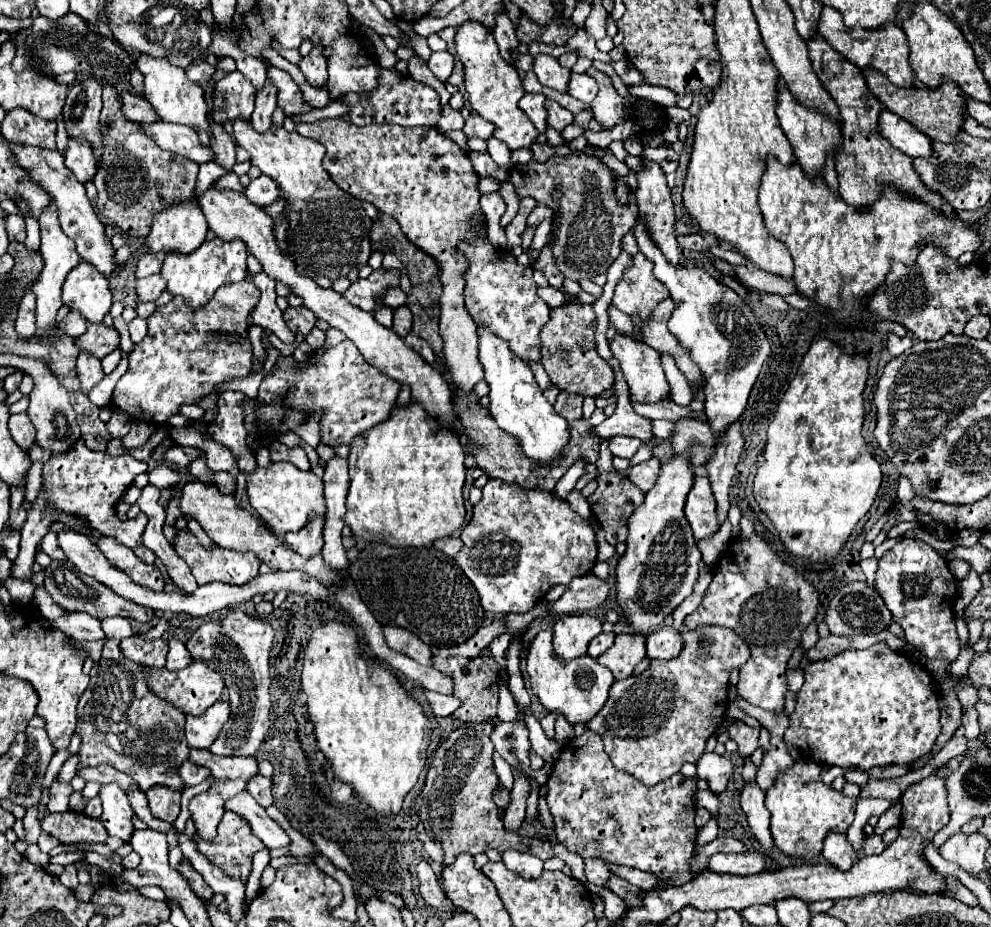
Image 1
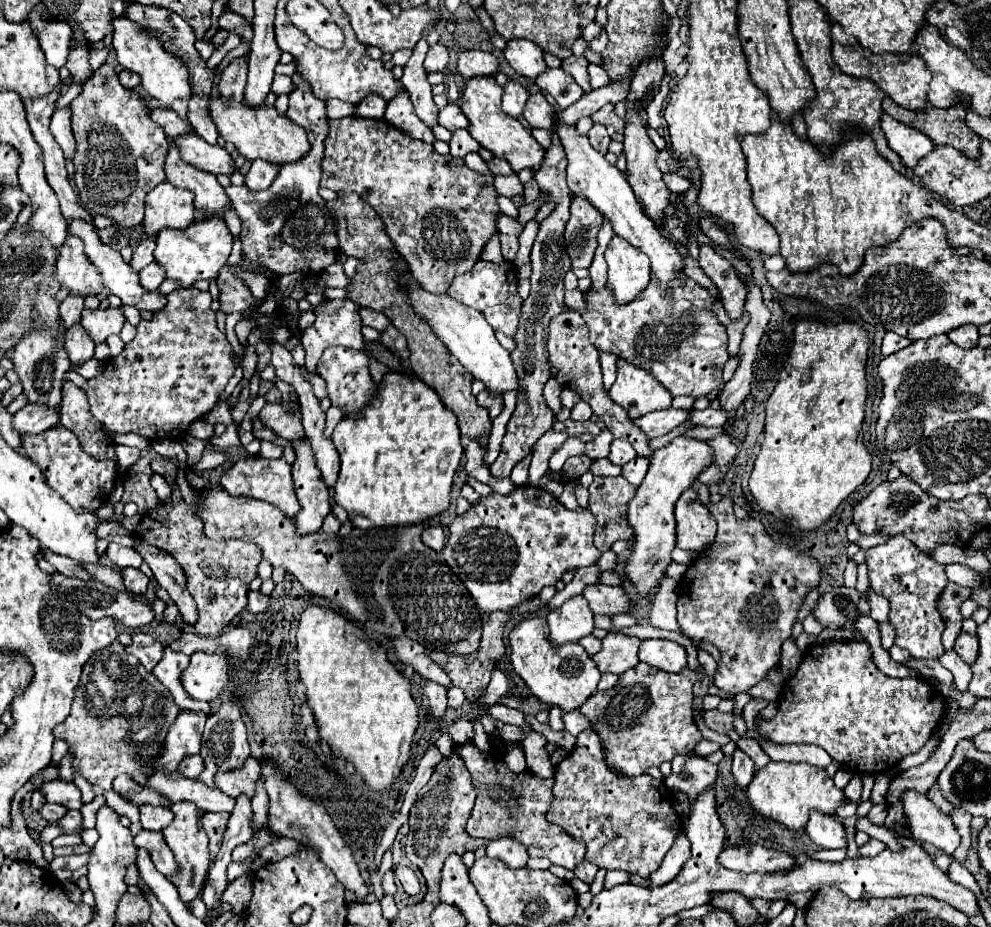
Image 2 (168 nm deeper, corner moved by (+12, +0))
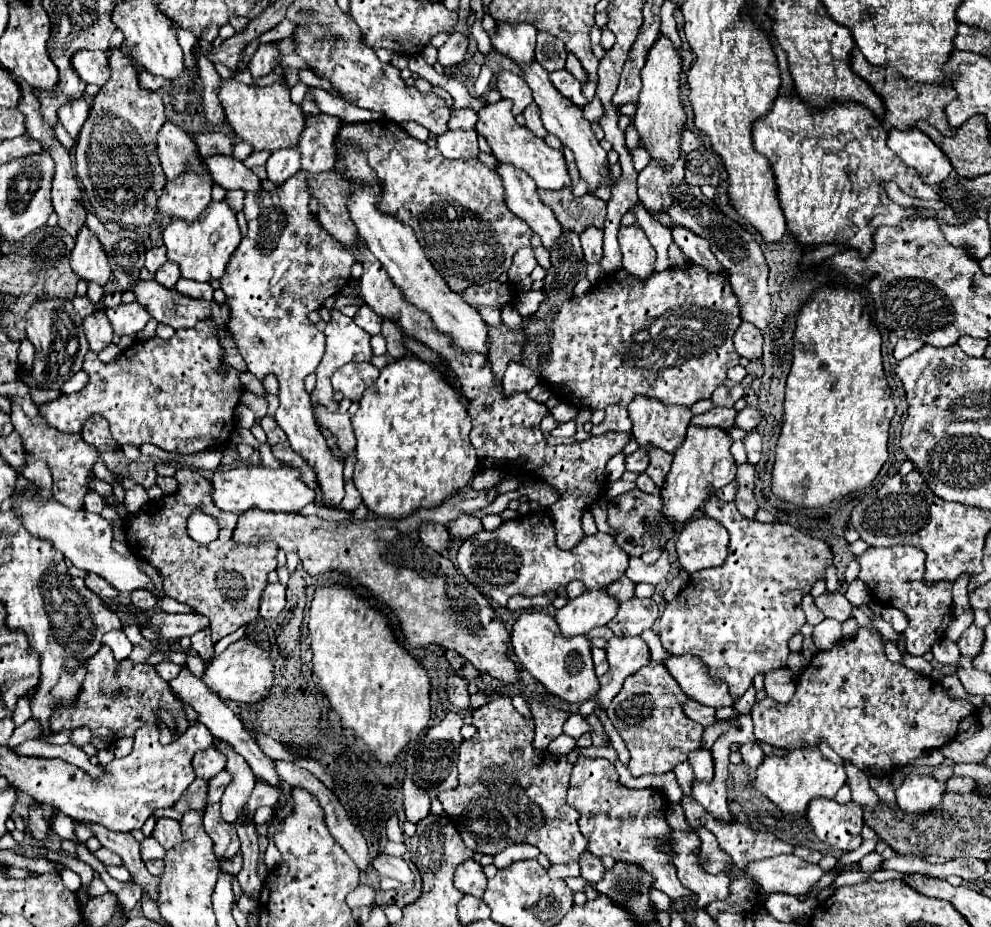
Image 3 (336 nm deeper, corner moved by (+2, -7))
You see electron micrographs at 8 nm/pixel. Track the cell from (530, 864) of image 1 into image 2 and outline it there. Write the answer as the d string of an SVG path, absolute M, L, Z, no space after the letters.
M512 839L490 841L486 845L486 855L492 859L504 861L512 869L520 869L528 861L528 851L524 849L524 845L520 845L518 841L512 841Z

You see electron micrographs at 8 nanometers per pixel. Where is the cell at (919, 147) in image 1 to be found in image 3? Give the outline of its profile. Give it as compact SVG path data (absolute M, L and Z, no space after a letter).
M892 128L888 132L888 148L894 150L906 166L914 168L922 182L930 186L938 186L954 170L946 154L916 128Z

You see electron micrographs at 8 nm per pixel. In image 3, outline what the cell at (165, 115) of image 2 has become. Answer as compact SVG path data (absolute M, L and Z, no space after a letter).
M208 132L194 136L194 144L202 156L212 154L232 154L232 140L220 132Z

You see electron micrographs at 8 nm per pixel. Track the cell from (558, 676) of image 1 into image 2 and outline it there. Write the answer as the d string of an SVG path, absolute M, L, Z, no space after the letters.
M544 617L522 619L508 635L510 641L510 659L514 671L526 681L530 691L544 703L556 705L562 711L578 709L594 691L600 681L600 671L594 661L588 657L582 645L552 645L548 639L548 625Z

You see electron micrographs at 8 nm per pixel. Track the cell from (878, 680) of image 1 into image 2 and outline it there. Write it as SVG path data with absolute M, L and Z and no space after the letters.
M838 641L838 643L818 643L810 651L804 653L804 657L802 657L802 661L800 661L794 677L790 677L786 681L786 685L784 685L784 693L782 693L782 701L778 705L776 717L772 717L772 719L760 719L760 717L756 717L756 727L758 727L760 735L764 735L766 739L770 739L774 743L814 743L814 745L822 747L842 767L850 767L852 771L858 771L858 773L868 773L868 775L876 773L878 775L878 773L884 773L884 771L892 769L894 765L898 765L898 761L904 759L906 755L916 753L930 739L930 735L938 729L942 717L944 717L944 697L940 697L940 693L928 681L922 681L918 677L906 677L906 679L886 677L872 663L868 641Z

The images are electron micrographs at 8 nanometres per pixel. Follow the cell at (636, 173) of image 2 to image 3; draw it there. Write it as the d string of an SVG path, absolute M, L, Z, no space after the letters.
M664 36L658 38L654 48L648 52L648 60L642 68L642 96L638 100L638 110L634 114L634 126L638 130L642 148L648 150L654 162L664 166L674 166L680 158L680 132L686 120L680 104L680 70L682 60L674 50L672 42Z

